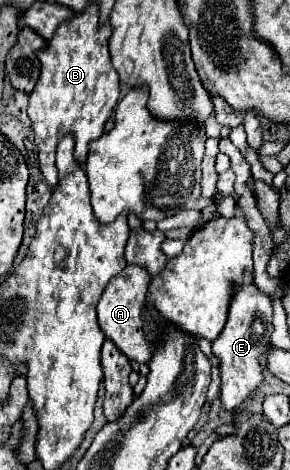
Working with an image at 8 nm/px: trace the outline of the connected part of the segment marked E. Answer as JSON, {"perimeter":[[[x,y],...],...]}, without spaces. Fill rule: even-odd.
{"perimeter":[[[242,286],[230,304],[228,322],[222,334],[212,342],[212,352],[220,358],[220,400],[224,410],[240,406],[264,380],[264,358],[270,352],[272,334],[272,298],[256,286]]]}

